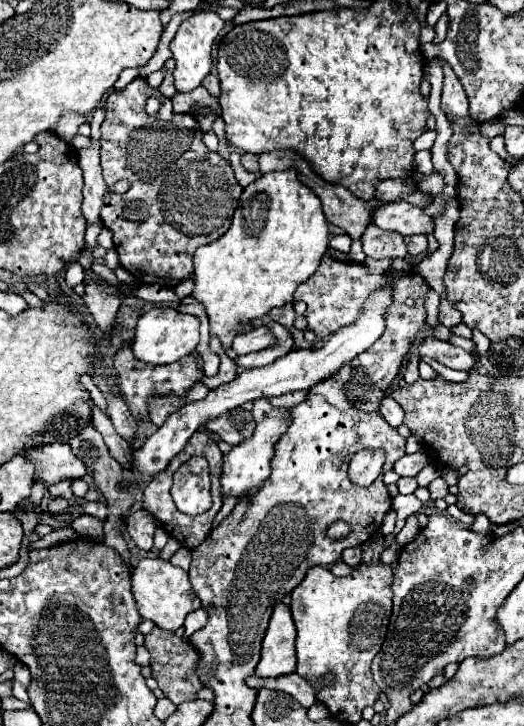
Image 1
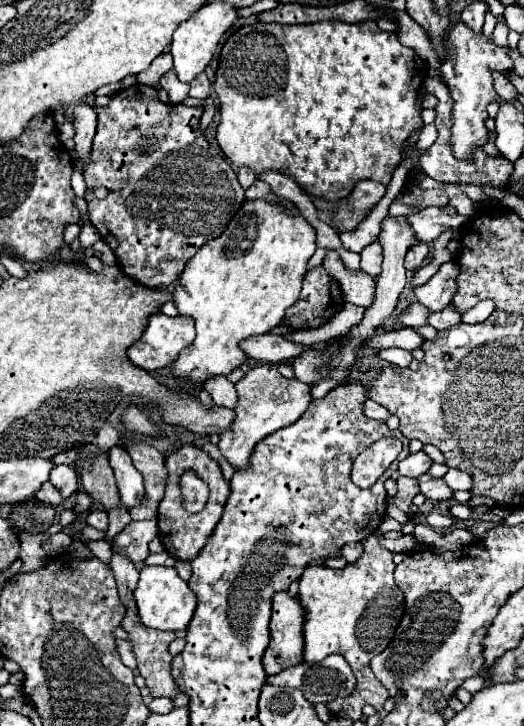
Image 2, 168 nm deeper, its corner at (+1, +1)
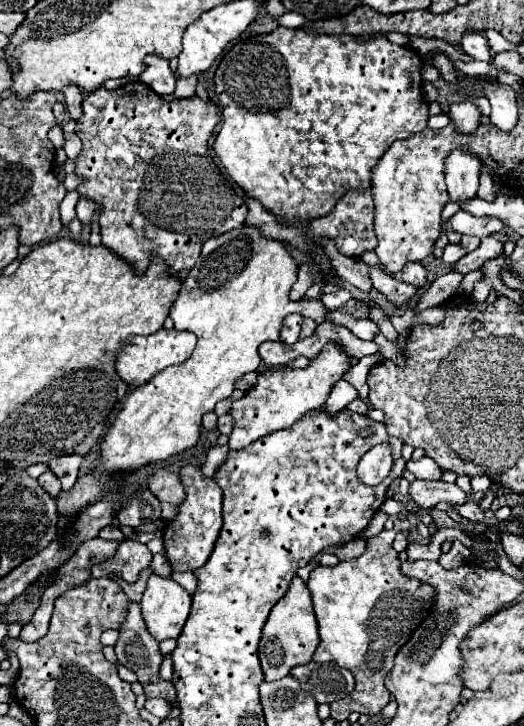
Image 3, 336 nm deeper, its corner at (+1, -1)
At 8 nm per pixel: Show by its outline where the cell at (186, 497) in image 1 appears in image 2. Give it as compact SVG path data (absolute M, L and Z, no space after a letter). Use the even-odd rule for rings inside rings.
M186 470L180 476L180 490L182 490L182 506L188 512L202 512L206 502L208 502L208 484L200 478L194 476L194 470Z

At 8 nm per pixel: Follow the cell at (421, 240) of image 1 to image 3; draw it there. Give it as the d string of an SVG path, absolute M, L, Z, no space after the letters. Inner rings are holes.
M408 262L406 270L400 272L400 280L406 284L412 284L416 288L426 286L426 268L420 262Z

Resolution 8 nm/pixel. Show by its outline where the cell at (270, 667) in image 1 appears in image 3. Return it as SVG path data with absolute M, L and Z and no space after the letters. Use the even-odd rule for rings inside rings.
M298 576L290 582L288 592L280 598L280 602L272 608L260 638L260 664L266 680L280 680L290 674L290 670L298 664L306 664L312 660L314 650L318 648L318 630L316 618L312 610L312 598L306 582Z

